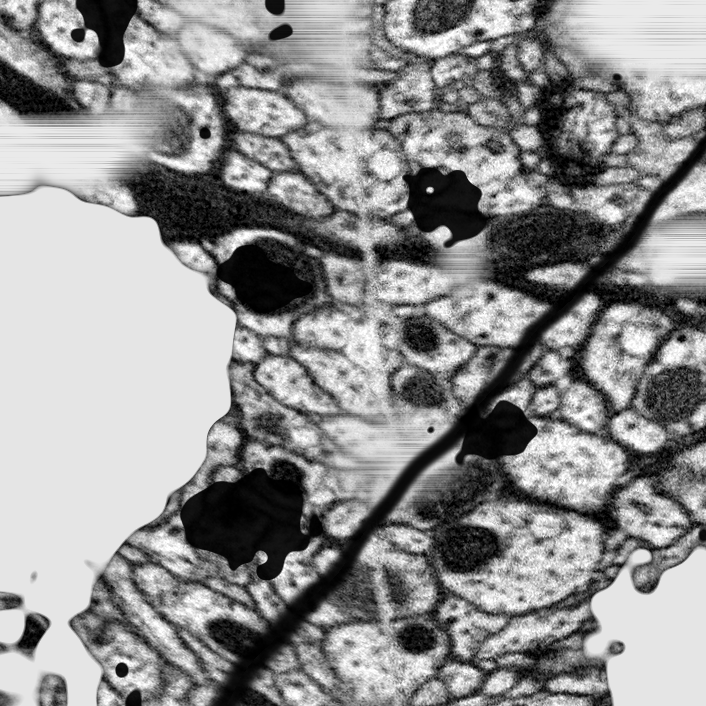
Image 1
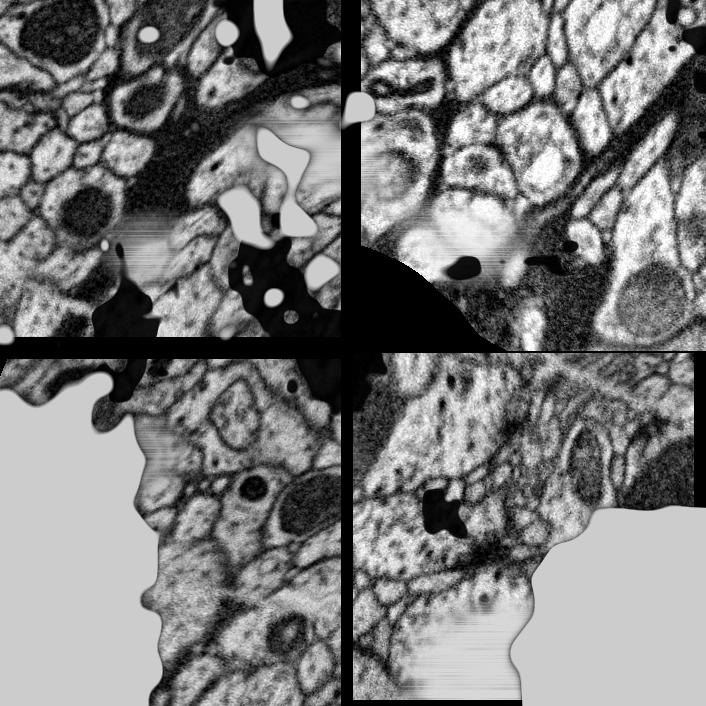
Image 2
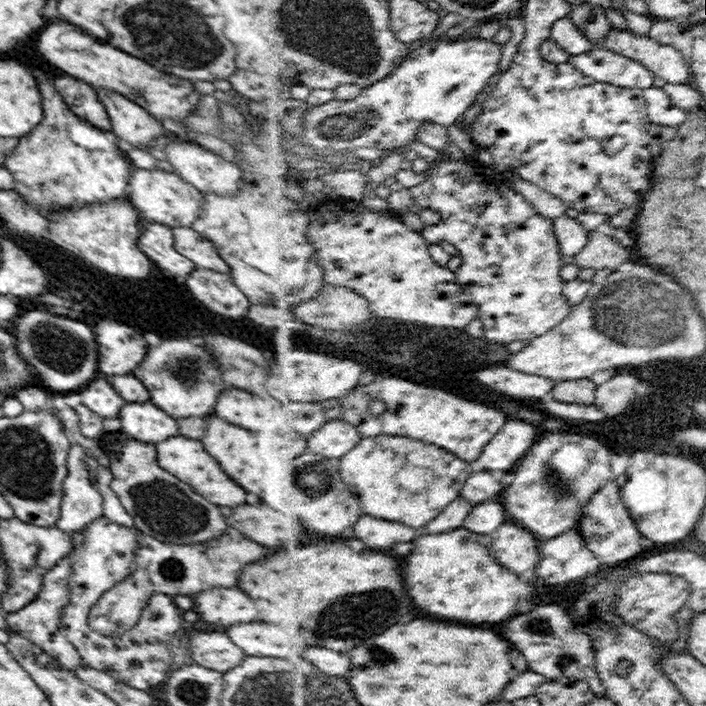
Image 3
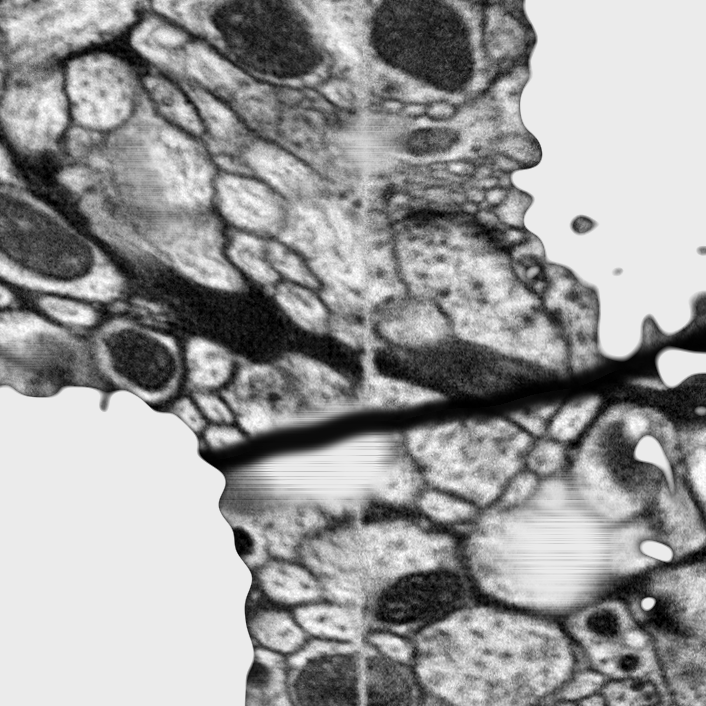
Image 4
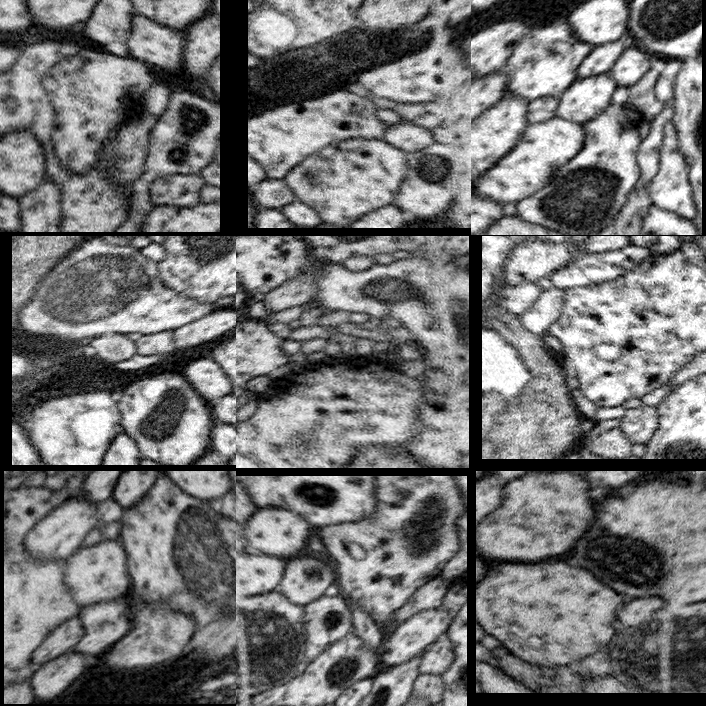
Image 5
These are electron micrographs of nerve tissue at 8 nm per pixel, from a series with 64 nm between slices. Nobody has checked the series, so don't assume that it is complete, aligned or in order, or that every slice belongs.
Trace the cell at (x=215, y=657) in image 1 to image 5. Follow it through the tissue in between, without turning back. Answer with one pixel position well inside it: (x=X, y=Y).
(x=435, y=659)

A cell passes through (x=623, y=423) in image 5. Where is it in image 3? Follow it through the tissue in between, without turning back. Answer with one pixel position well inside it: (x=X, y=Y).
(x=575, y=238)

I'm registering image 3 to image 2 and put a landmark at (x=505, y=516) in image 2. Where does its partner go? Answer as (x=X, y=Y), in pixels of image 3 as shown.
(x=440, y=177)

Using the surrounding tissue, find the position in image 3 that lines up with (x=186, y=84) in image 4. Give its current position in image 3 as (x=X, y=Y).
(x=95, y=84)

